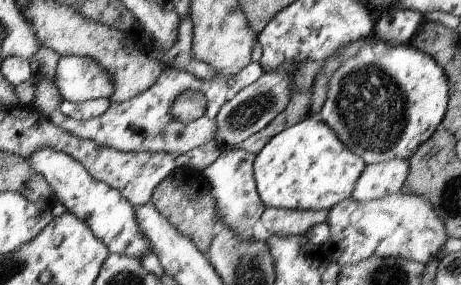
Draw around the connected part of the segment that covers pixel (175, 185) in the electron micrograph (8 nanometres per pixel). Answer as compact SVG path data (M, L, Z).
M241 148L222 150L212 166L199 172L194 168L177 168L155 189L151 205L182 235L188 237L202 254L211 245L217 223L228 226L239 238L252 238L253 227L266 207L257 193L253 177L255 156Z

